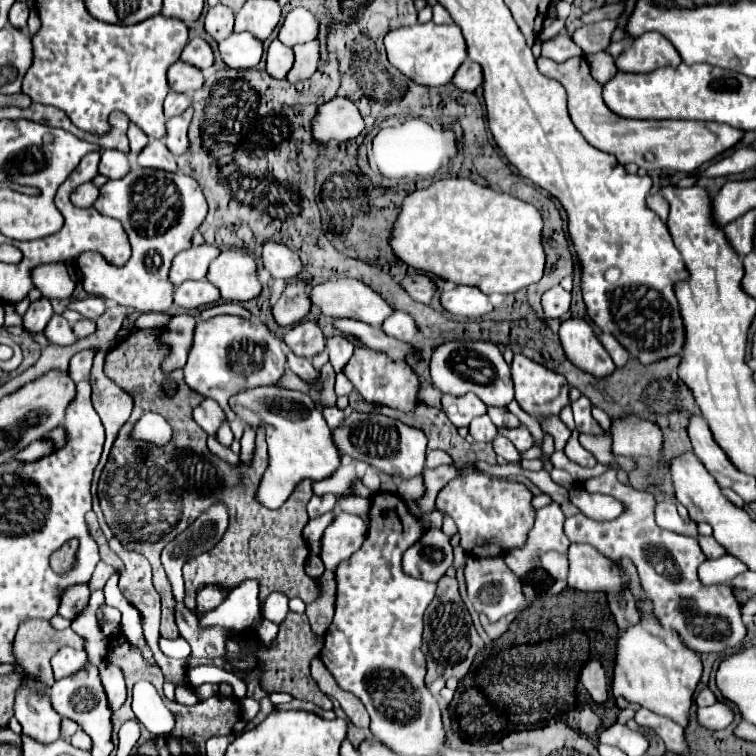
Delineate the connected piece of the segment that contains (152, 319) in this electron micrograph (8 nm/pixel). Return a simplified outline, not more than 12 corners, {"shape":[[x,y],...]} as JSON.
{"shape":[[143,313],[136,320],[139,329],[166,325],[170,314]]}

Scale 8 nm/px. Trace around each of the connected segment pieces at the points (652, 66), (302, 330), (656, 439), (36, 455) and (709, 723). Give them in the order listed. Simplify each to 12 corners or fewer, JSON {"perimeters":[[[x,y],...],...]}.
{"perimeters":[[[662,34],[636,38],[614,64],[620,72],[678,66]],[[300,322],[284,334],[296,356],[314,358],[324,334],[314,322]],[[632,416],[612,426],[618,456],[658,460],[660,428]],[[36,440],[16,452],[16,460],[32,462],[52,452],[52,444]],[[722,702],[696,710],[704,728],[726,728],[734,716]]]}

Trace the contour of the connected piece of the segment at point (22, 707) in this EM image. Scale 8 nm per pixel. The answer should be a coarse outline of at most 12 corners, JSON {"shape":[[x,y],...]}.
{"shape":[[20,686],[14,712],[24,736],[60,738],[62,718],[48,696]]}

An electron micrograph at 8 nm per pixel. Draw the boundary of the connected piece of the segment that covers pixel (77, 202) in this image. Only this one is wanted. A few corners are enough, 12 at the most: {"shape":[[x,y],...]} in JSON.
{"shape":[[80,184],[70,194],[78,208],[90,208],[98,198],[94,184]]}

